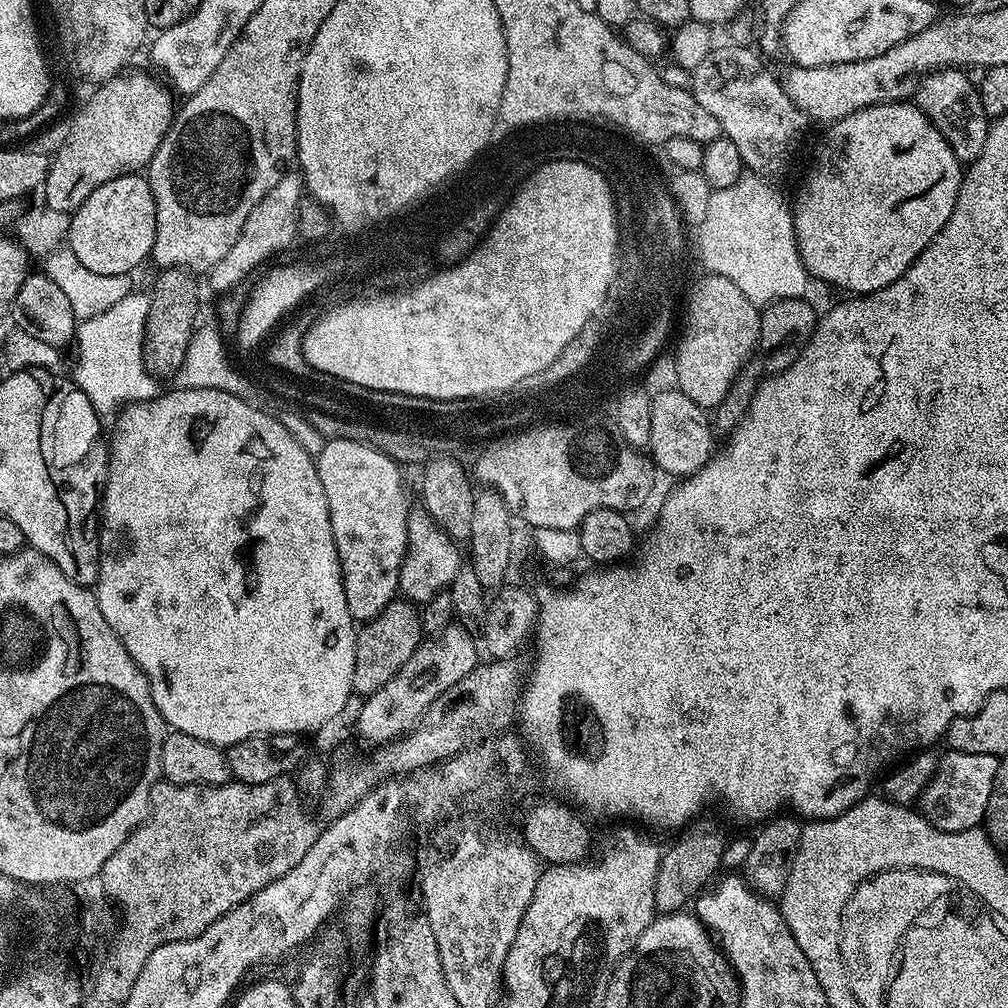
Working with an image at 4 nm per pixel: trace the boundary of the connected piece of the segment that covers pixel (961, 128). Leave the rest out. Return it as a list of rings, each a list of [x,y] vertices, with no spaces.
[[[940,68],[929,72],[916,87],[914,103],[923,110],[928,120],[946,138],[961,165],[973,164],[986,146],[986,134],[990,127],[990,117],[984,112],[980,101],[980,89],[967,76],[967,71],[959,68]]]

